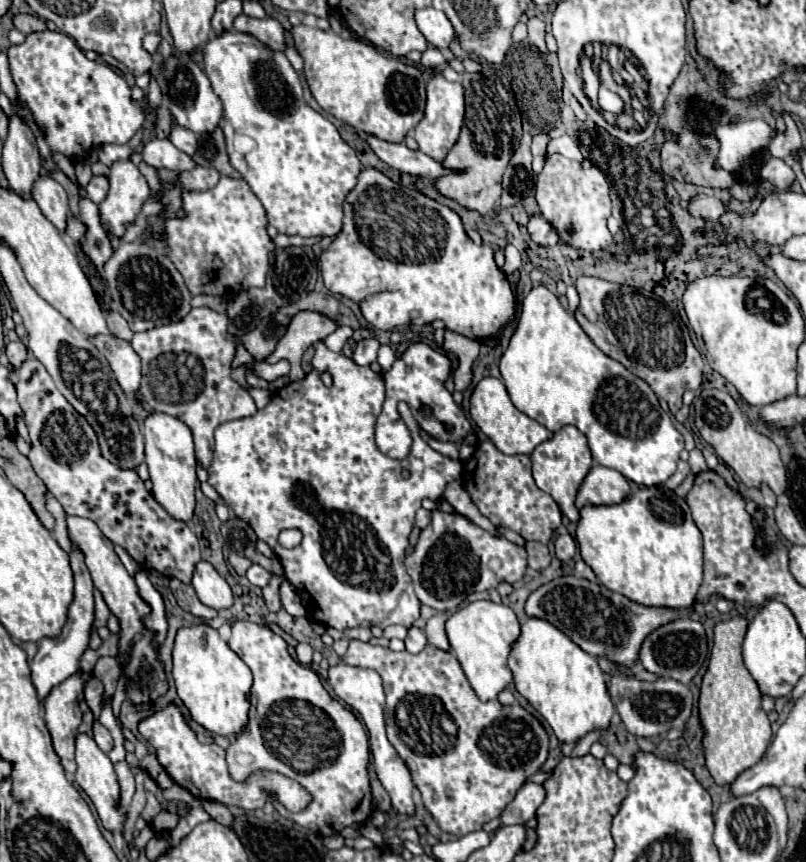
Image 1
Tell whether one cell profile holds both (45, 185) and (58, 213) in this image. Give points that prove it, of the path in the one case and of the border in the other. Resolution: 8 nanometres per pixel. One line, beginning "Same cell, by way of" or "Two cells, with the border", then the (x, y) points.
Same cell, by way of (55, 200)

